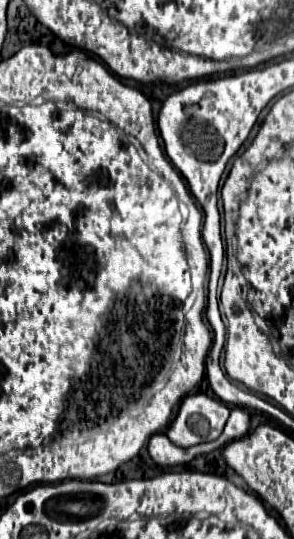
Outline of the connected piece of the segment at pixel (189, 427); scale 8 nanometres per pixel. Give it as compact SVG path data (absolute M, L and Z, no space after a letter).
M189 394L183 398L175 420L165 430L167 438L181 448L215 440L229 418L229 406L207 394Z

